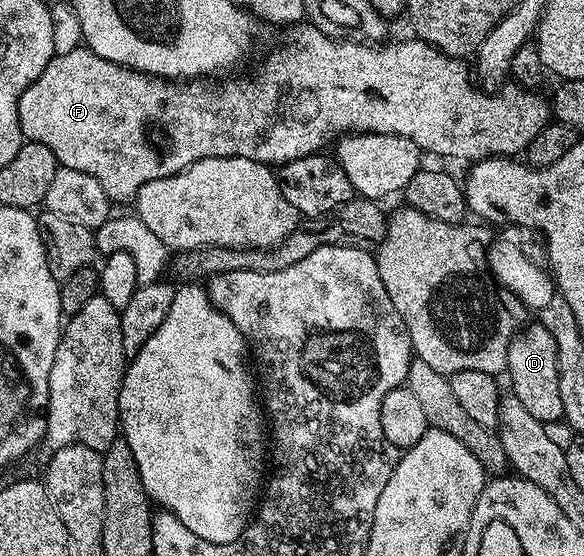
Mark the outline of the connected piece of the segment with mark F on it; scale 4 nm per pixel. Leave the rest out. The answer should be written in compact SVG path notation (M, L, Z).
M297 23L287 30L288 39L293 46L284 47L277 51L268 61L266 67L253 79L250 83L230 83L226 87L218 87L214 91L210 91L204 87L186 87L184 83L177 83L175 80L168 79L165 80L163 77L154 77L151 73L139 73L136 69L130 69L126 65L119 65L118 63L110 63L106 59L102 59L102 55L94 55L94 51L87 47L81 47L70 51L70 55L56 55L53 57L51 63L46 67L46 71L42 71L42 75L38 75L38 79L34 79L34 83L30 83L30 87L26 87L26 91L22 96L20 96L20 102L18 103L18 117L22 123L22 131L24 132L25 138L27 140L33 141L34 143L42 143L46 147L50 147L50 151L54 151L57 162L65 169L73 169L74 171L82 171L86 175L90 175L94 179L98 179L98 183L102 183L102 191L106 191L108 200L113 203L119 203L119 201L128 201L131 202L135 198L137 191L142 188L146 183L150 183L154 179L162 179L163 177L169 177L174 175L178 171L182 171L186 167L190 167L194 163L198 163L202 159L207 157L241 157L242 159L254 159L255 161L261 161L263 165L270 165L273 167L279 167L285 165L288 161L293 161L294 159L302 159L303 157L310 157L321 152L320 149L324 144L329 141L329 143L335 142L337 139L345 136L351 135L354 133L393 133L399 137L405 137L410 139L413 143L418 146L425 154L433 153L436 157L453 157L456 161L468 161L467 163L475 163L478 161L484 160L485 157L511 157L515 158L517 155L523 154L527 150L528 145L534 139L534 135L538 135L538 131L542 131L542 127L546 127L550 123L550 105L547 100L544 101L539 97L539 92L533 91L531 88L524 88L517 83L508 83L503 87L497 88L492 92L485 92L483 88L477 87L474 84L473 74L470 72L469 66L468 69L463 60L458 57L451 57L446 55L441 49L436 49L433 45L427 45L425 41L419 39L411 39L412 41L396 41L393 45L388 45L389 43L361 43L358 41L350 41L347 39L341 39L339 37L327 37L318 27L314 27L310 23Z

